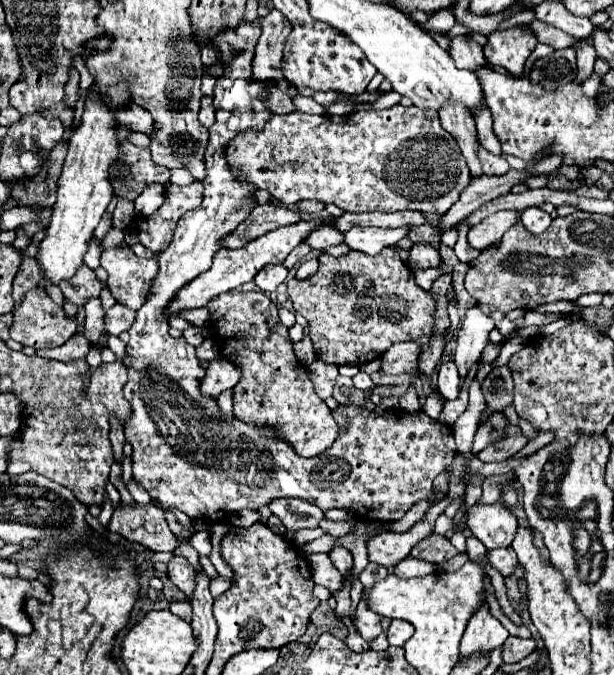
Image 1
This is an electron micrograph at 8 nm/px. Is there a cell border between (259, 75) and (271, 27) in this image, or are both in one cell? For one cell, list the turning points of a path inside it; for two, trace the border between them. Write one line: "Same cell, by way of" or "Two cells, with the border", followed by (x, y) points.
Same cell, by way of (262, 49)

